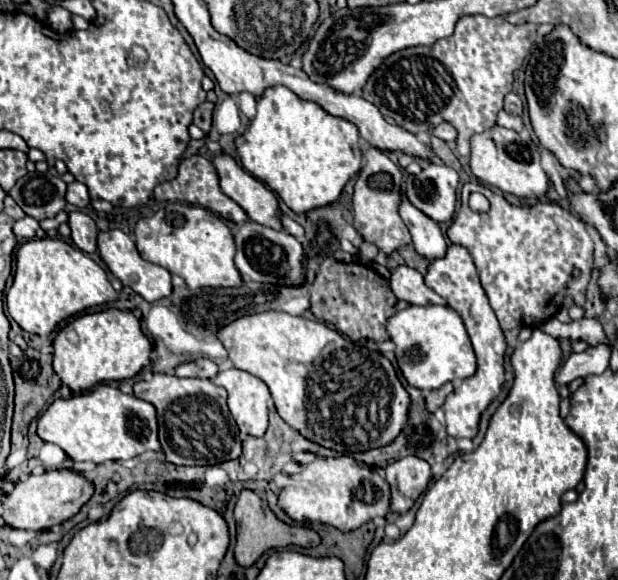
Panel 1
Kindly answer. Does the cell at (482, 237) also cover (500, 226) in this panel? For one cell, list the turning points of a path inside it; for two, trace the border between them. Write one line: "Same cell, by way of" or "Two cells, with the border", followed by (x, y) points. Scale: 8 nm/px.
Same cell, by way of (492, 236)

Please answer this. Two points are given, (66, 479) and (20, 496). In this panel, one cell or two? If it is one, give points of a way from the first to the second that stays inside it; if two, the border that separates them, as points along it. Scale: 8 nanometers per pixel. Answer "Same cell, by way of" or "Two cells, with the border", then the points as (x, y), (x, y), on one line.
Same cell, by way of (43, 488)

